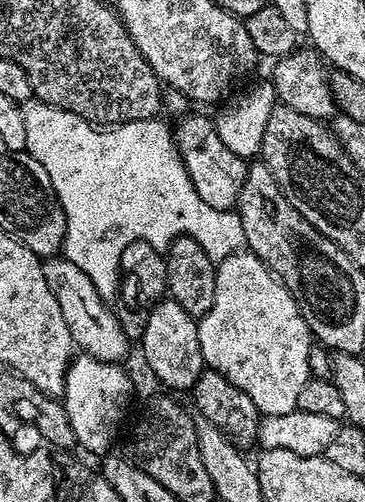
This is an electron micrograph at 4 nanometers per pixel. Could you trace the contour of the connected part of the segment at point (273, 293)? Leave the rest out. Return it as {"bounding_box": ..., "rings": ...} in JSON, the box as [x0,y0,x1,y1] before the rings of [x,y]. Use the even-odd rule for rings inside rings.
{"bounding_box":[197,250,311,417],"rings":[[[242,250],[217,264],[215,302],[211,302],[211,310],[197,320],[197,329],[206,369],[223,374],[225,380],[239,386],[239,390],[255,402],[262,417],[291,414],[297,410],[299,393],[311,378],[308,368],[311,333],[293,295],[258,256]]]}

